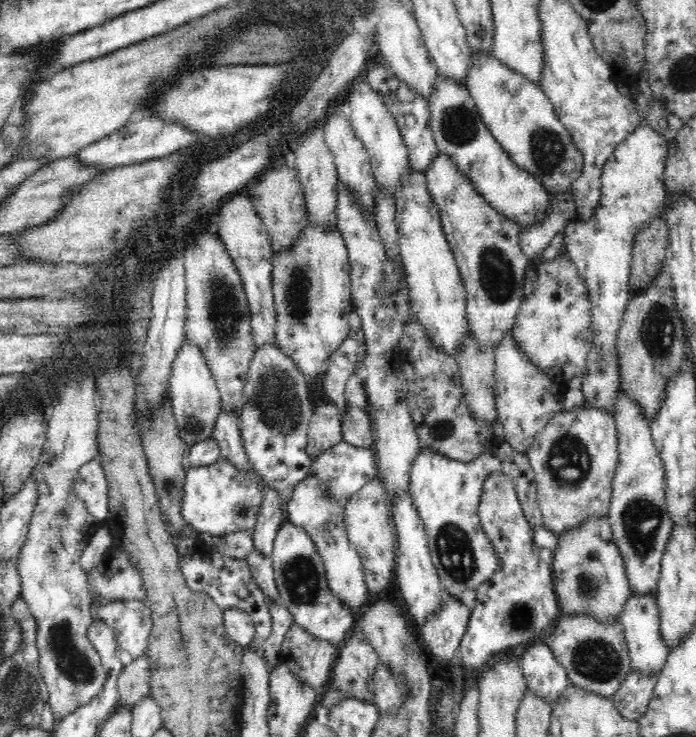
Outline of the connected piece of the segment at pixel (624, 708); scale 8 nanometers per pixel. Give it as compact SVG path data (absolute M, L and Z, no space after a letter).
M631 667L628 676L610 699L624 718L638 720L648 710L657 680L656 675L640 673Z

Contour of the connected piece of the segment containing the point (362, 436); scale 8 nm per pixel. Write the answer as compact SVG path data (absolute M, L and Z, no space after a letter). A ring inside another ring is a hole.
M352 405L341 417L343 442L348 442L357 448L371 449L374 444L374 426L368 409L360 409Z

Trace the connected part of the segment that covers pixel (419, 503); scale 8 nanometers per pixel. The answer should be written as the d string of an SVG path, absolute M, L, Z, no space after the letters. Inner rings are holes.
M498 443L491 445L484 453L472 462L457 462L452 458L446 458L437 454L432 448L420 448L416 460L412 462L410 470L409 490L414 505L418 510L420 519L424 521L424 528L430 547L430 554L433 565L436 567L443 589L450 595L460 600L462 593L467 590L478 590L480 584L490 580L491 576L499 569L499 558L486 533L482 530L481 520L478 514L480 500L483 494L483 486L486 477L492 472L500 472L512 477L516 492L523 507L523 512L531 527L539 527L544 524L543 514L539 508L538 485L535 479L536 474L530 465L526 454L513 449L504 449Z

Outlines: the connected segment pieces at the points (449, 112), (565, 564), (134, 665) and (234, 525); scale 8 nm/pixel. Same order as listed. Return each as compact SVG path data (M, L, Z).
M438 75L433 86L429 110L431 129L440 152L452 157L484 200L496 211L518 223L520 228L534 226L547 215L549 194L542 183L514 164L509 154L488 130L466 85Z
M590 517L588 520L581 522L576 528L560 533L558 544L553 550L554 556L551 569L561 612L566 613L566 615L588 613L600 623L620 619L627 598L633 591L630 589L626 576L624 559L620 556L616 541L613 540L609 517Z
M147 653L132 659L117 678L119 705L131 708L151 694L150 663Z
M218 458L210 466L187 467L186 479L184 479L184 500L182 500L182 516L197 534L208 532L208 534L225 536L240 530L253 530L256 524L256 516L263 500L264 483L262 478L254 471L240 471L237 467L222 458Z

